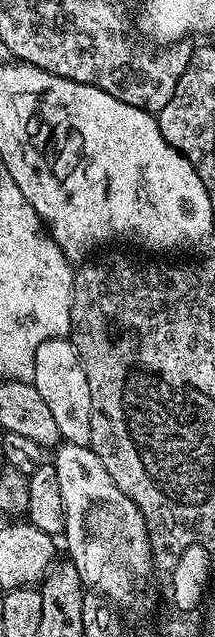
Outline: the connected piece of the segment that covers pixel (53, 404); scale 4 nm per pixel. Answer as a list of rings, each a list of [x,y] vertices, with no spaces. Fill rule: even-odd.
[[[54,338],[41,344],[41,348],[37,348],[33,384],[37,392],[41,392],[41,400],[49,404],[49,412],[53,412],[53,420],[57,423],[60,439],[73,446],[90,446],[89,380],[85,380],[85,368],[81,364],[78,352],[75,351],[75,345],[67,338]]]

